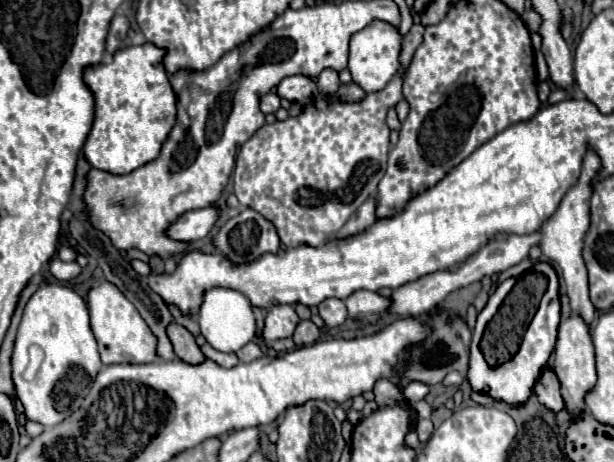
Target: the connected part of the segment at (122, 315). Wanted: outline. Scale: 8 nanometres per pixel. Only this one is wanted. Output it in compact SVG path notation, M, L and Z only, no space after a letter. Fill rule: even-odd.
M100 283L88 295L88 309L90 309L90 325L94 337L98 341L98 351L102 363L152 363L156 361L156 335L144 323L136 307L122 295L122 291L112 283Z

